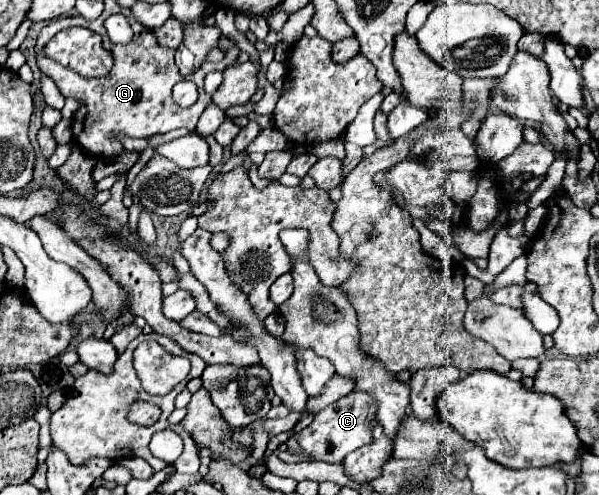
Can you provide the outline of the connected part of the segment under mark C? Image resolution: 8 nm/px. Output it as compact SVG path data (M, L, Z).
M352 391L350 395L318 411L314 415L314 421L304 431L300 431L298 443L302 447L302 453L312 457L314 461L342 463L348 453L372 443L372 421L374 419L376 419L374 399L370 399L370 395L362 395L362 391Z

